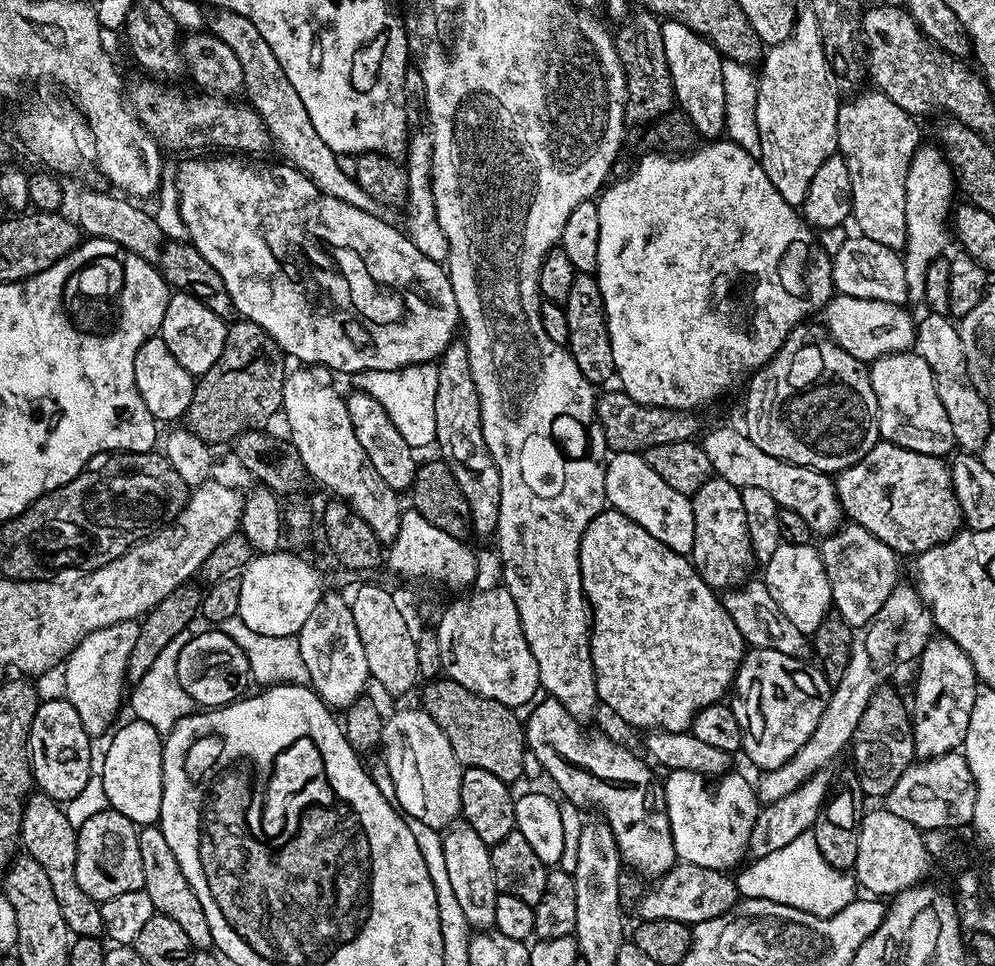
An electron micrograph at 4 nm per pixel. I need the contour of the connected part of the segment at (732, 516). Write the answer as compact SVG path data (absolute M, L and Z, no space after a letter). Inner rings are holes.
M713 478L707 480L690 499L694 510L694 546L690 559L696 571L714 590L743 585L754 565L754 553L748 537L740 489L730 482Z

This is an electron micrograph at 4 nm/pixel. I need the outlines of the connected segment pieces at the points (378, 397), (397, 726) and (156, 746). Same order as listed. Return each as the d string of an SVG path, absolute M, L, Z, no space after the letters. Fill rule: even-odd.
M410 364L396 372L362 372L355 377L355 387L359 391L370 394L390 414L390 422L398 426L398 434L406 438L406 442L414 450L421 450L427 444L437 443L436 422L438 419L438 390L437 365Z
M420 706L396 712L385 719L380 744L392 752L392 765L387 771L394 782L395 803L399 811L405 817L418 818L418 822L426 822L426 826L437 830L455 825L461 815L464 768L454 754L454 746L450 746L450 738L442 734L438 722L434 722L434 718L430 718L430 714Z
M137 718L130 720L111 733L112 741L104 752L104 769L101 772L99 769L98 780L100 776L111 811L130 818L138 826L152 826L159 821L162 810L164 741L162 733L154 726Z

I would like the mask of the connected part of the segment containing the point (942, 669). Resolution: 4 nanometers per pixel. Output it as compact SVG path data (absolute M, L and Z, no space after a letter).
M936 634L931 637L918 657L920 673L916 676L916 697L910 700L910 727L916 754L920 760L933 760L936 756L945 756L947 752L955 752L963 745L966 738L967 726L970 723L970 712L974 707L978 691L978 681L974 662L955 644L949 636Z

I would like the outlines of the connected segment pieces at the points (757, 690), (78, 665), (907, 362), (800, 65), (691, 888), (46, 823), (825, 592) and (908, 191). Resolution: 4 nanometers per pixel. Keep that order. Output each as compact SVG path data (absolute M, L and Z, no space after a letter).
M752 648L751 651L749 651L747 655L745 655L744 659L740 662L735 683L737 685L748 684L748 701L746 701L744 704L744 712L746 715L748 715L748 724L746 720L746 727L742 732L742 748L745 753L748 751L749 758L752 759L758 767L760 767L760 770L777 768L778 766L782 766L790 758L794 758L794 754L798 754L798 750L800 750L805 742L812 737L814 730L818 726L818 722L822 718L826 700L823 695L820 697L820 688L818 685L816 685L816 676L811 672L810 669L808 669L808 662L809 661L807 659L799 656L791 656L790 654L782 654L773 648Z
M136 620L94 630L94 634L84 638L66 658L63 665L64 688L68 691L65 692L66 699L72 703L74 710L78 710L78 718L82 718L89 737L97 738L113 727L112 719L120 712L120 699L123 701L126 696L124 684L128 680L128 663L139 633L140 624Z
M915 351L891 352L871 361L868 384L872 387L874 424L880 427L880 436L891 444L914 450L927 456L947 457L956 439L950 420L936 393L936 378L928 364Z
M800 28L789 35L788 39L771 45L763 53L759 68L755 116L757 133L760 136L758 163L768 181L782 194L784 201L796 206L803 201L804 194L808 191L808 182L818 166L822 166L822 162L826 162L837 151L836 125L829 114L827 116L824 113L824 96L820 93L820 71L825 71L826 63L816 28Z
M677 862L645 891L638 907L640 920L669 920L695 926L726 914L738 903L735 879L718 868Z
M33 791L24 801L24 817L20 827L20 839L27 855L32 856L46 870L46 878L50 878L50 886L54 886L54 898L58 898L58 906L62 906L62 918L66 918L68 929L73 937L99 937L104 932L104 923L100 913L100 904L90 899L78 886L76 877L76 833L77 825L68 821L61 805L51 800L45 792Z
M782 542L763 565L762 583L770 598L798 630L805 634L816 632L833 607L830 584L820 561L820 553L811 543L794 545Z
M924 144L918 147L909 165L905 182L906 245L902 259L909 288L909 303L912 304L927 299L924 277L928 274L928 266L930 261L945 250L948 236L950 240L949 229L947 232L944 225L936 222L942 221L948 210L951 211L952 192L954 194L953 173L941 149L932 146Z

